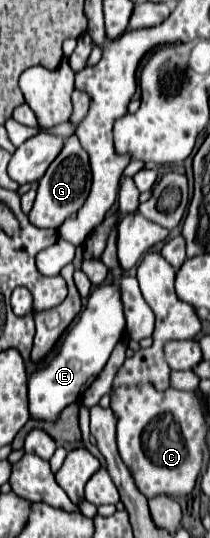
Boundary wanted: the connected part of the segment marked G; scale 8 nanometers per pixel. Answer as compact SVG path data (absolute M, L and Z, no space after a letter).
M70 136L64 144L64 150L58 154L58 158L50 164L46 174L40 180L38 194L34 200L34 206L28 214L30 224L38 228L60 228L74 212L82 208L82 204L88 198L92 186L92 174L90 174L90 158L86 150L82 150L82 144L76 136Z

